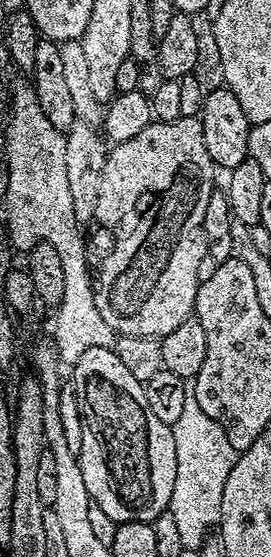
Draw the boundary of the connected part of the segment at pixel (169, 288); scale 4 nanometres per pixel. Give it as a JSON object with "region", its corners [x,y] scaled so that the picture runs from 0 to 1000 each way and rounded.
{"region":[[[668,206],[624,221],[565,217],[509,246],[480,246],[480,253],[432,257],[402,269],[391,296],[376,296],[376,332],[362,332],[347,393],[413,420],[413,445],[373,469],[369,488],[351,488],[339,517],[376,576],[432,603],[590,609],[657,591],[672,576],[712,571],[745,499],[738,478],[768,465],[745,395],[760,391],[760,368],[790,341],[782,307],[790,294],[775,275],[760,275],[745,217],[720,206]]]}

